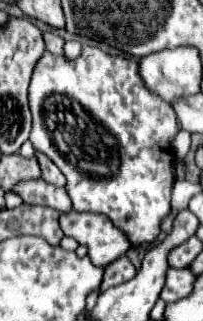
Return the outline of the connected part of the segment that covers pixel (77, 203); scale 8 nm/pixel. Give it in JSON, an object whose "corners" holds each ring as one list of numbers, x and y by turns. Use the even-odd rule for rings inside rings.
{"corners":[[83,46,83,54,77,60,45,52,31,78,29,106,33,114,29,140,35,150,47,154,65,174,65,190,73,208,109,216,133,244,153,242,159,234,161,220,171,212,171,190,175,184,173,166,177,160,173,138,179,132,179,124,175,110,143,86,139,62,135,58,111,56,91,46]]}

